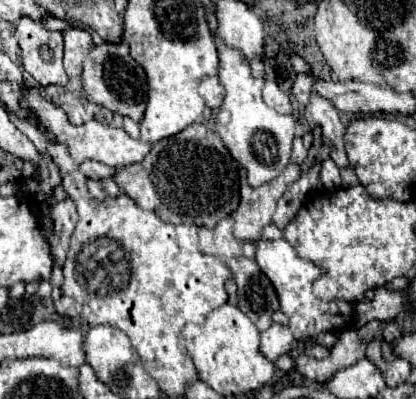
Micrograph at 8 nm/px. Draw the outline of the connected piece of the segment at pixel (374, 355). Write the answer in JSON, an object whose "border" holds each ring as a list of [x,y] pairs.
{"border":[[[378,338],[373,339],[366,349],[366,357],[373,362],[383,373],[386,369],[386,361],[384,360],[381,352],[381,340]]]}

